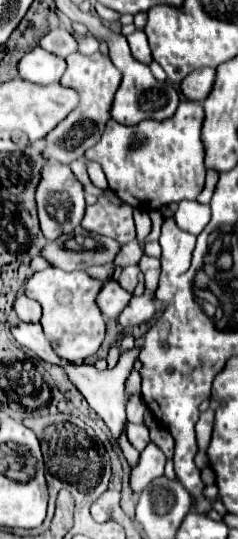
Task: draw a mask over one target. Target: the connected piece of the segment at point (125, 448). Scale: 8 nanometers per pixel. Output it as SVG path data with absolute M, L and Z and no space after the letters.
M124 424L124 434L120 434L120 450L124 452L124 456L126 456L126 460L128 460L130 466L134 466L138 462L140 452L128 442L128 438L126 438L126 424Z

